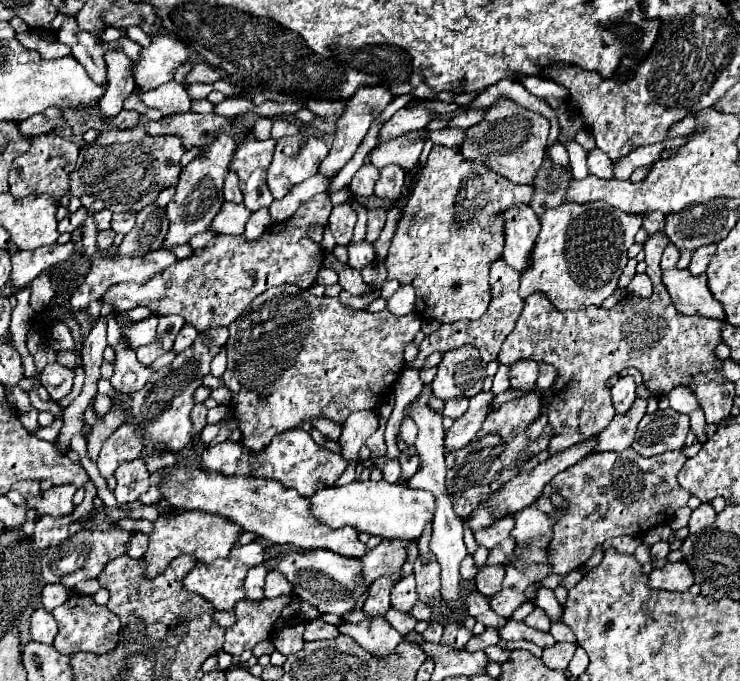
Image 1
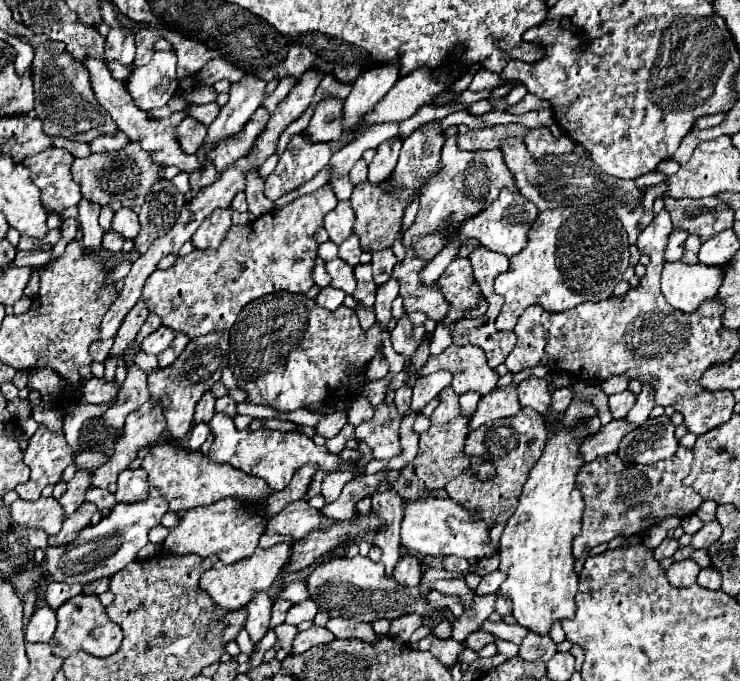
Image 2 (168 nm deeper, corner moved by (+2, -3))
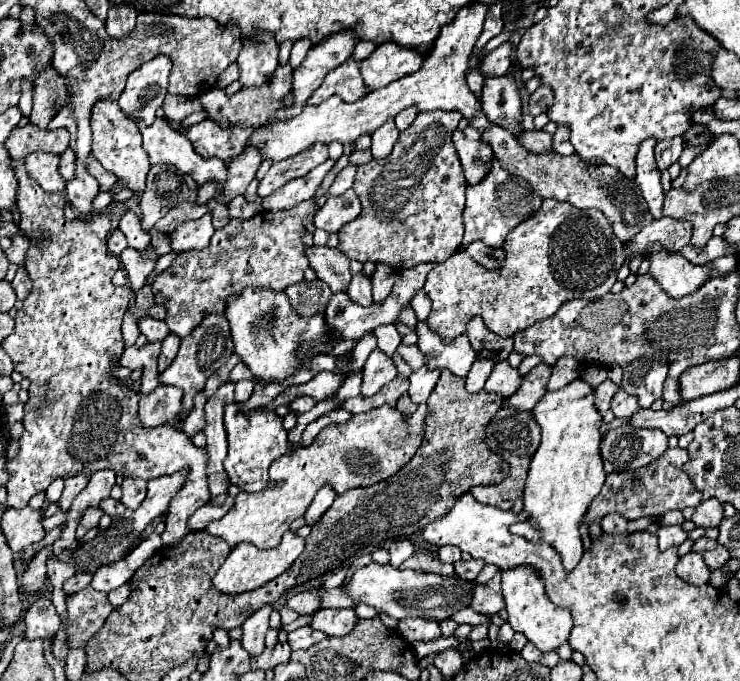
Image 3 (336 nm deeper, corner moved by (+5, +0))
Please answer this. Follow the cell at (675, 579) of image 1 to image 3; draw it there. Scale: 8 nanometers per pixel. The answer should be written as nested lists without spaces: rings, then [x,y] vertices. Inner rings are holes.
[[[687,553],[679,557],[675,571],[683,581],[689,581],[693,585],[705,585],[711,575],[711,569],[703,563],[703,557],[699,553]]]

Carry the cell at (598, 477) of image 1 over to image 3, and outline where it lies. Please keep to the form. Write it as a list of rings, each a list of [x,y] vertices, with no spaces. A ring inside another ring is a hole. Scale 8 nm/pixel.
[[[667,449],[659,459],[651,461],[645,467],[639,467],[635,471],[621,471],[621,473],[609,473],[601,493],[593,499],[585,513],[585,527],[591,527],[593,523],[601,523],[607,513],[619,513],[629,521],[641,519],[641,517],[661,517],[663,513],[671,509],[683,509],[683,507],[697,507],[701,501],[699,489],[693,485],[689,475],[683,471],[683,463],[689,459],[687,449]]]

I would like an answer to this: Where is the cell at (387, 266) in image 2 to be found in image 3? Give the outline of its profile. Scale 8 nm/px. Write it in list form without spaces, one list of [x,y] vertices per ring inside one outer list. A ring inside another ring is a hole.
[[[375,263],[375,273],[371,277],[371,283],[373,283],[373,301],[375,303],[381,303],[391,287],[393,287],[393,269],[387,265],[387,263]]]

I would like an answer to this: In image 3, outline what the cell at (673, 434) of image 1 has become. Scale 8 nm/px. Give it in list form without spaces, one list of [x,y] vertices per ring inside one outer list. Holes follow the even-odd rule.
[[[617,427],[603,437],[601,455],[615,471],[637,469],[661,457],[667,449],[667,435],[659,429]]]

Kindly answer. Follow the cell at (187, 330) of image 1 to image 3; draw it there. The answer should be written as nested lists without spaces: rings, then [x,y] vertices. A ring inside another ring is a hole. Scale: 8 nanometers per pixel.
[[[169,333],[167,339],[163,339],[161,353],[159,353],[159,371],[163,371],[163,367],[171,365],[171,359],[175,359],[175,355],[179,351],[179,343],[181,343],[181,339],[173,333]]]

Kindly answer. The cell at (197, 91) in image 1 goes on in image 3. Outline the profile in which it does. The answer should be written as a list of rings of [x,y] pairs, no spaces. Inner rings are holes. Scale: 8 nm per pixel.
[[[231,63],[231,67],[227,67],[227,69],[217,77],[217,87],[219,87],[219,89],[225,89],[229,83],[237,81],[237,77],[239,77],[237,65],[235,65],[235,63]]]

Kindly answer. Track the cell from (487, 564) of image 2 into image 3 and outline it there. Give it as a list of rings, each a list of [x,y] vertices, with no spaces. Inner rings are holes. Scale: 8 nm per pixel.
[[[469,559],[469,561],[459,561],[455,563],[455,573],[461,577],[461,579],[467,579],[467,581],[473,581],[479,571],[483,569],[483,559]]]

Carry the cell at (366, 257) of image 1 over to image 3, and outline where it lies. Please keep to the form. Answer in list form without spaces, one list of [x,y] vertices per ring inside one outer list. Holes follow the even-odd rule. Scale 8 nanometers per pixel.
[[[363,271],[353,275],[351,285],[347,289],[347,295],[355,303],[359,303],[361,307],[371,307],[371,303],[373,303],[373,297],[371,297],[371,279]]]

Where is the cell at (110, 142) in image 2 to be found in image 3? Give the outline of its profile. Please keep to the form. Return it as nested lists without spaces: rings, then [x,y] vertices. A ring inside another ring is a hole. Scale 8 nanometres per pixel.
[[[99,101],[93,105],[91,111],[91,131],[93,131],[93,155],[97,161],[111,173],[115,173],[119,179],[127,183],[129,189],[133,189],[137,195],[143,193],[145,177],[149,171],[149,159],[147,153],[141,147],[141,135],[135,123],[121,111],[117,101]]]

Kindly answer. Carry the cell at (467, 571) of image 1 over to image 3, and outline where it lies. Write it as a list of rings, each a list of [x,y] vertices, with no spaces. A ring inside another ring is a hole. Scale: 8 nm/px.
[[[453,545],[441,547],[439,549],[439,559],[443,563],[457,563],[457,561],[461,561],[461,551],[457,547],[453,547]]]

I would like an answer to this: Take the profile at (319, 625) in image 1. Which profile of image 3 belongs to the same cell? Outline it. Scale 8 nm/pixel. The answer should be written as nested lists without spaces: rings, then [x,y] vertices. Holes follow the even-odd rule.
[[[305,625],[305,627],[299,627],[299,629],[289,633],[289,645],[291,645],[293,651],[307,649],[307,647],[311,647],[313,643],[317,643],[317,641],[321,641],[325,637],[327,635],[323,631],[315,631],[311,625]]]

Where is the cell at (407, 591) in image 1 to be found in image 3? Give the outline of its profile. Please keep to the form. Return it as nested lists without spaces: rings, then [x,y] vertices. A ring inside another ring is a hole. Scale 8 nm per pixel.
[[[399,539],[399,541],[395,541],[391,547],[389,547],[389,555],[391,555],[391,567],[399,567],[409,555],[413,555],[413,551],[415,551],[415,547],[413,547],[413,543],[409,541],[409,539]]]

